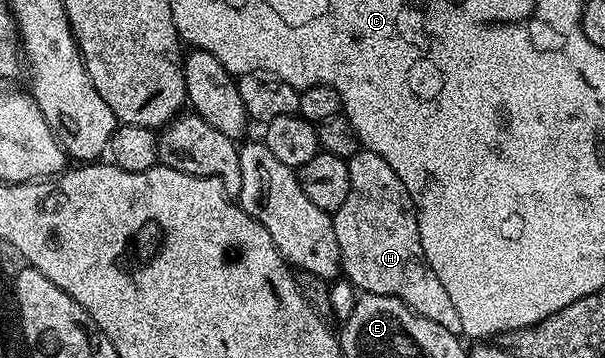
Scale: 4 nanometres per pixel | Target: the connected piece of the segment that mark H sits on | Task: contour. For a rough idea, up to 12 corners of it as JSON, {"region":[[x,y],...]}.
{"region":[[364,148],[333,214],[342,276],[462,334],[397,171]]}

